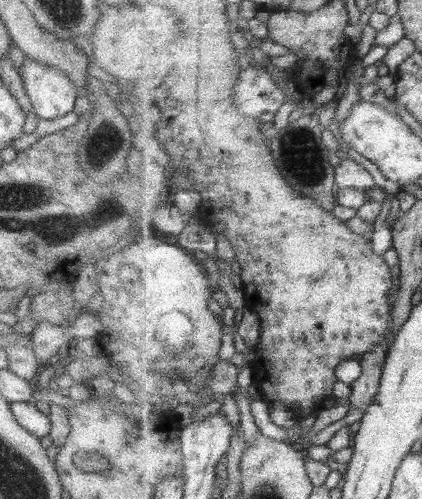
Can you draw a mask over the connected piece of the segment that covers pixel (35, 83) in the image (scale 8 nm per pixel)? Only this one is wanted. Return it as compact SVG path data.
M26 55L22 67L17 69L22 76L32 109L39 118L54 119L74 111L79 90L68 79L68 75Z

